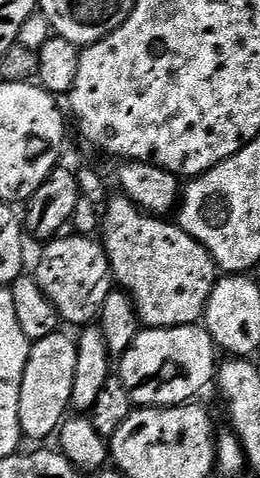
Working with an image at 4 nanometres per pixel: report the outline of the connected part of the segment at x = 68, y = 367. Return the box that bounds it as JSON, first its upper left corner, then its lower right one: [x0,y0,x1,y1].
[17,331,77,442]

